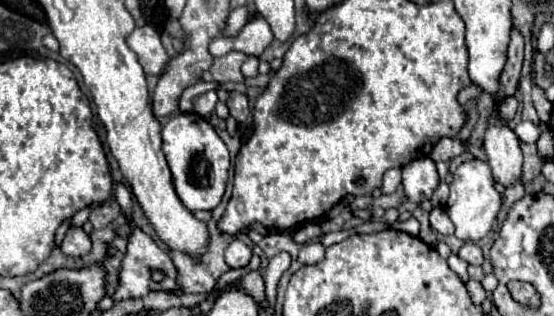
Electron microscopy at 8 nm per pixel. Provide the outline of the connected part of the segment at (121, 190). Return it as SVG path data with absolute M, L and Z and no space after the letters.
M117 183L115 185L115 199L121 205L125 217L131 217L131 193L129 193L125 183Z

